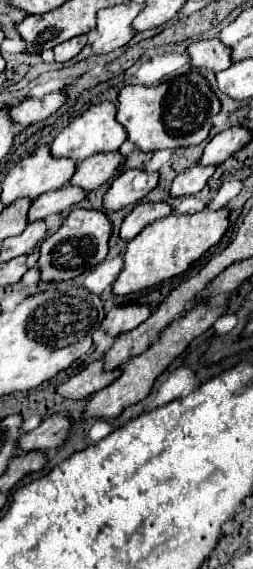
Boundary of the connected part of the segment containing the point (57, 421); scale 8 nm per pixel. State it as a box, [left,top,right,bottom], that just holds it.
[17,413,71,453]

